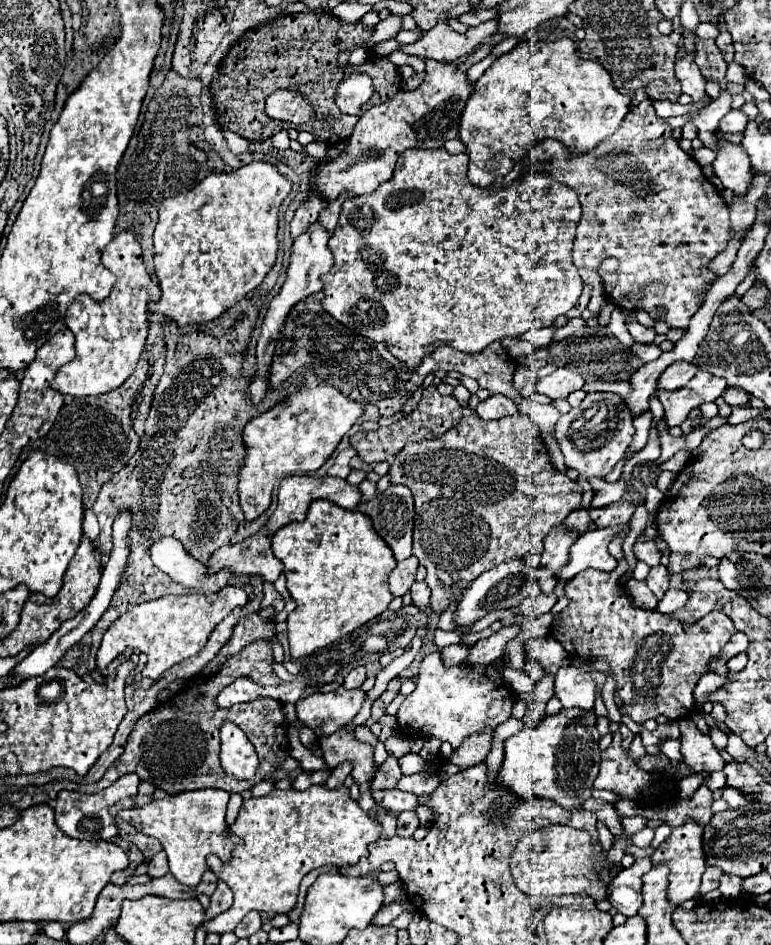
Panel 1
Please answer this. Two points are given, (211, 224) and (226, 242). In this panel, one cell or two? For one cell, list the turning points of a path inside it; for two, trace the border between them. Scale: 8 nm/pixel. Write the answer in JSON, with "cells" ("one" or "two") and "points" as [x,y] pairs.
{"cells":"one","points":[[219,234]]}

